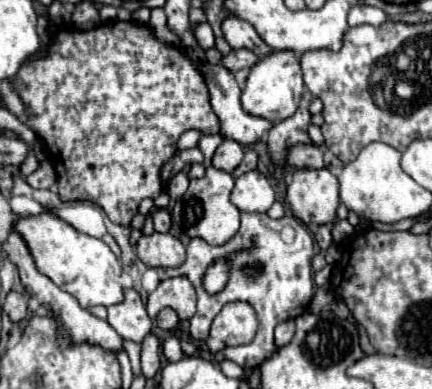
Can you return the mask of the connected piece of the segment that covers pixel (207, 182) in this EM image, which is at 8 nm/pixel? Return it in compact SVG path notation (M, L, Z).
M207 167L205 175L201 179L191 179L189 189L181 199L177 199L171 217L173 221L189 235L189 237L199 237L207 241L209 245L223 245L227 243L237 231L239 231L239 209L229 201L231 189L233 189L233 175Z

